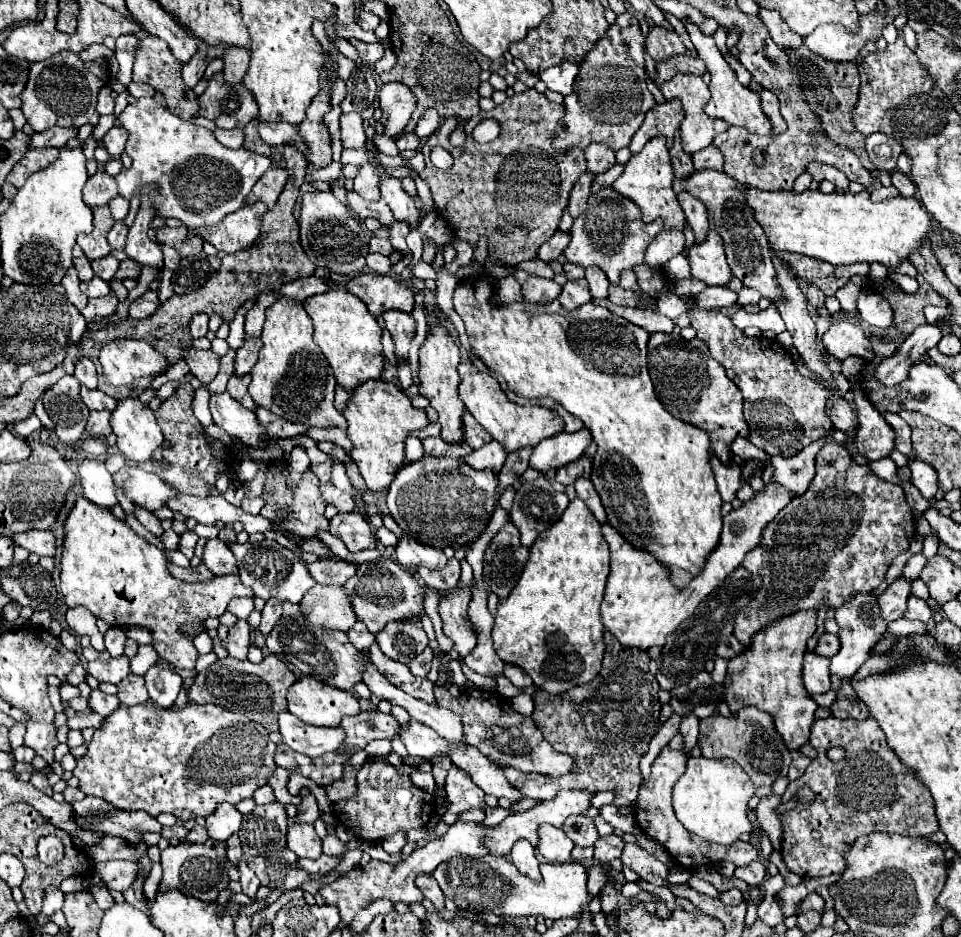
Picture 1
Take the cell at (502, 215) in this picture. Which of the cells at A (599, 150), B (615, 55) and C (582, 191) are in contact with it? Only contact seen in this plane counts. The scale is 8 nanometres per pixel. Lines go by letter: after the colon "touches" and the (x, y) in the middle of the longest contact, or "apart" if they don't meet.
A: touches (585, 160)
B: touches (554, 136)
C: touches (572, 187)

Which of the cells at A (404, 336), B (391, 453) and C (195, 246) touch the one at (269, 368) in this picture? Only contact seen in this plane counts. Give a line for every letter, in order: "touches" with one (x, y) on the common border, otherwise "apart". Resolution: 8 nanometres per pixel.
A: apart
B: touches (345, 421)
C: apart

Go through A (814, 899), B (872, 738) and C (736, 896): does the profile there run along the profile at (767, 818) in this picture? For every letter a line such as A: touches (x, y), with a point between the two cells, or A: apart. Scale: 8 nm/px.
A: apart
B: touches (782, 832)
C: apart

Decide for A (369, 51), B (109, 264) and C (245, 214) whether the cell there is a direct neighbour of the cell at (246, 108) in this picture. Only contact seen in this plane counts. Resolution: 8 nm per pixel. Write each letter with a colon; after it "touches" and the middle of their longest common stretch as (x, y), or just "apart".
A: apart
B: apart
C: apart

